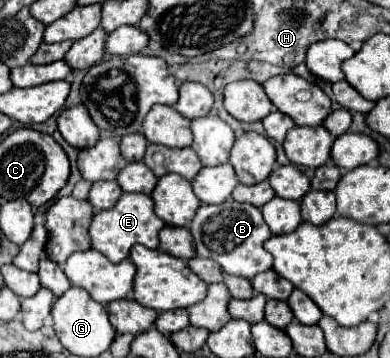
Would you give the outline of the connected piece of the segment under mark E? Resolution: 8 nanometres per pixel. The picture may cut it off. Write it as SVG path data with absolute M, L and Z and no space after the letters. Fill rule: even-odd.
M121 194L117 204L109 210L97 212L93 216L93 222L89 226L91 246L105 254L111 262L121 262L129 256L129 250L133 244L143 244L147 248L159 246L159 230L165 226L165 222L153 212L153 200L147 194Z

